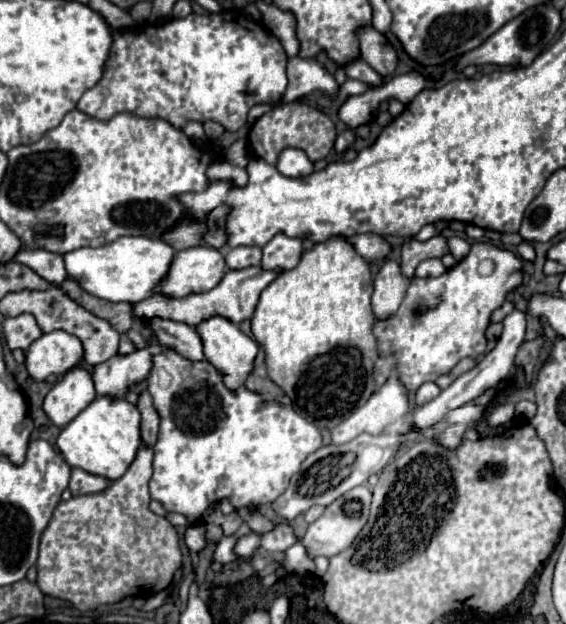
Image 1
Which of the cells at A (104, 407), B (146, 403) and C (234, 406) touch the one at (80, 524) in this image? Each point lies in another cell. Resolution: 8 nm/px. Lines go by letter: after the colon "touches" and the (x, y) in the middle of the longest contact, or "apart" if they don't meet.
A: touches (129, 465)
B: touches (147, 445)
C: touches (152, 475)

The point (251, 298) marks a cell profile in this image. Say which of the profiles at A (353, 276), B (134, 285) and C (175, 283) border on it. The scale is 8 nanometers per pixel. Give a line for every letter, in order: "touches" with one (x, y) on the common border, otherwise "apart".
A: touches (259, 296)
B: touches (143, 299)
C: touches (194, 292)

